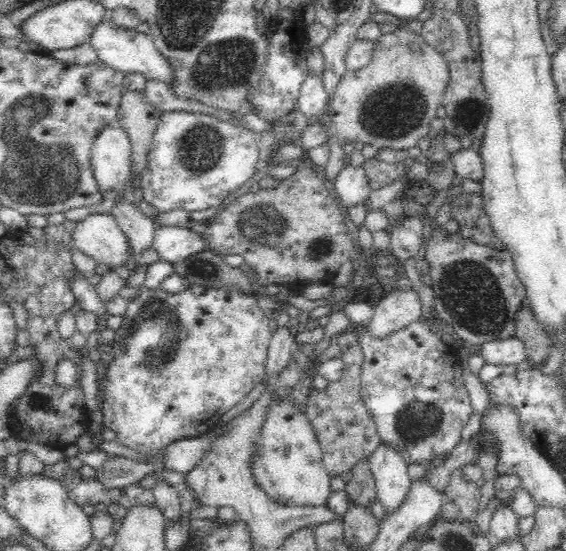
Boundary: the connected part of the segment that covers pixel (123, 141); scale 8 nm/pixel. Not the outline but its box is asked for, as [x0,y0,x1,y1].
[90,124,130,192]

